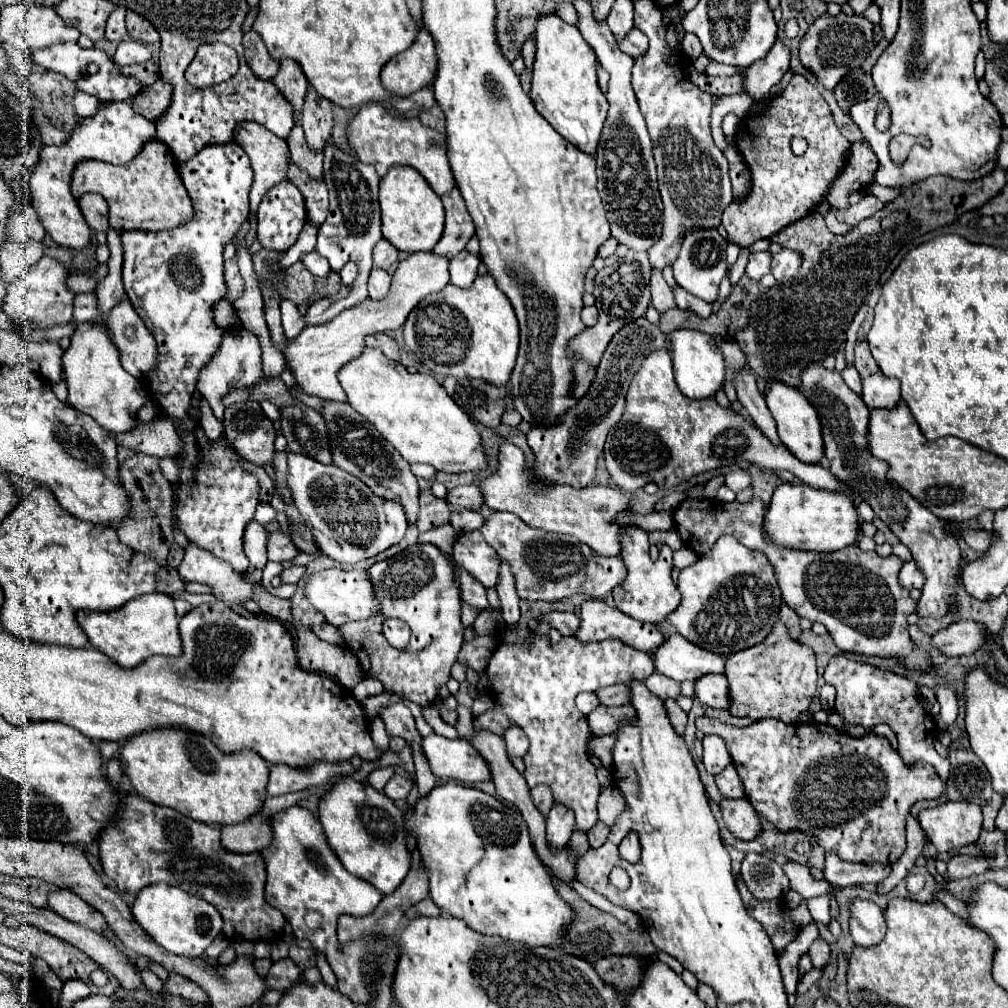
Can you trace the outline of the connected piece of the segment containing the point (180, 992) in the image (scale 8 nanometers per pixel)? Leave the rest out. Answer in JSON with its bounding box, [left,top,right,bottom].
[165,972,209,1002]

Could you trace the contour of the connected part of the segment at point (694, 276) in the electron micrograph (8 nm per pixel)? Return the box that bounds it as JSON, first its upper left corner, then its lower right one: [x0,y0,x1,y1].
[673,228,727,302]

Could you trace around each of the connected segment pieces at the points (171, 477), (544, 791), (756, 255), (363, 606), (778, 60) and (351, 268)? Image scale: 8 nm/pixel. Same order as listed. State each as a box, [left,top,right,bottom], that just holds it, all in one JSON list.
[[161,458,177,484],[531,786,553,818],[745,252,771,280],[305,570,379,626],[745,40,791,98],[339,262,359,286]]

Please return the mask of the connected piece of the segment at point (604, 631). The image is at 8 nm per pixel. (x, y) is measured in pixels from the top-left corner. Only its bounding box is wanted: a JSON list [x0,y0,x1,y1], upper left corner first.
[575,598,665,652]

